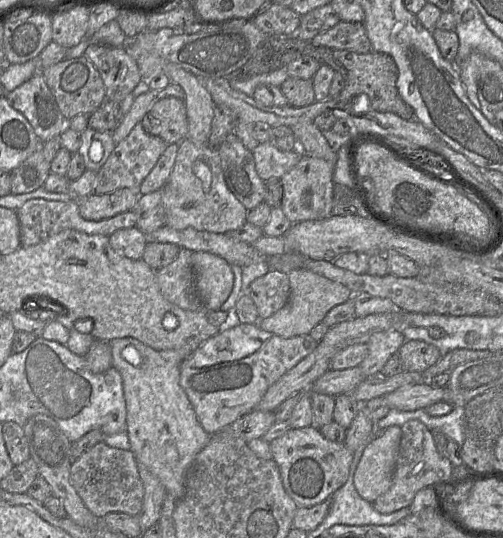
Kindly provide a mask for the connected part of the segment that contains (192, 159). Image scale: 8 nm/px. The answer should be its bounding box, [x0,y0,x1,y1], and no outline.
[162,138,248,234]

